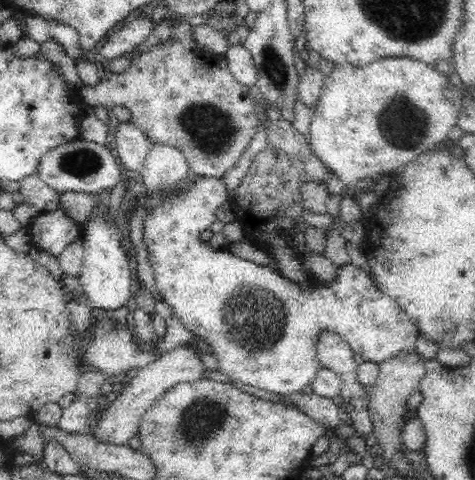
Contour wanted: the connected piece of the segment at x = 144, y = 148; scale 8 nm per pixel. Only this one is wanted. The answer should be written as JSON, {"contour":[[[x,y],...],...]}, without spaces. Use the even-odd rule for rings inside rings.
{"contour":[[[122,122],[117,128],[115,138],[115,149],[117,149],[121,165],[129,171],[141,170],[152,147],[146,135],[128,122]]]}

